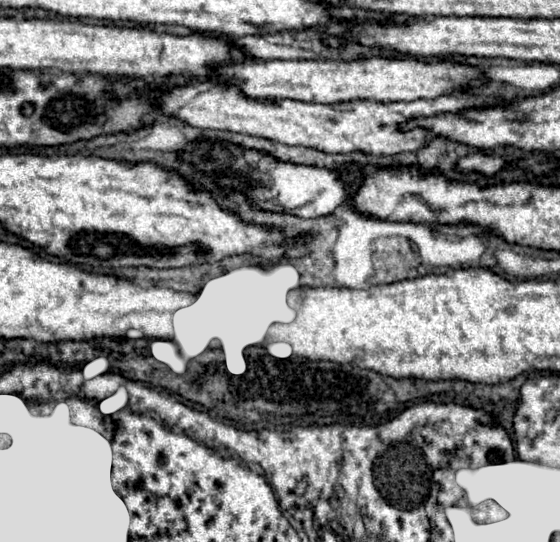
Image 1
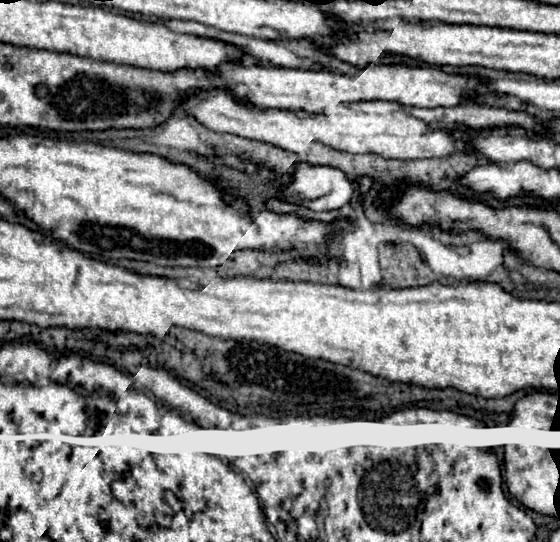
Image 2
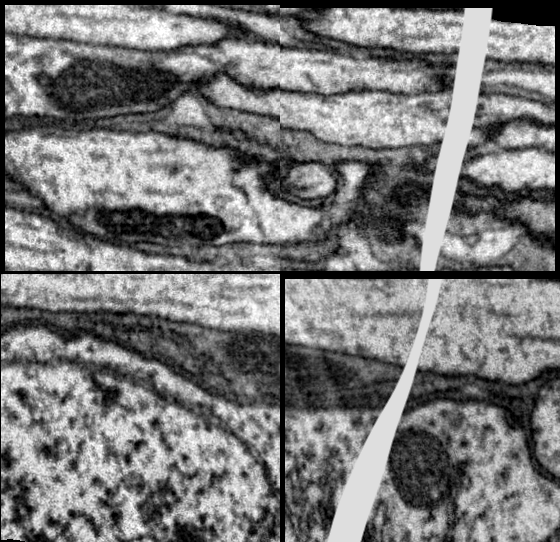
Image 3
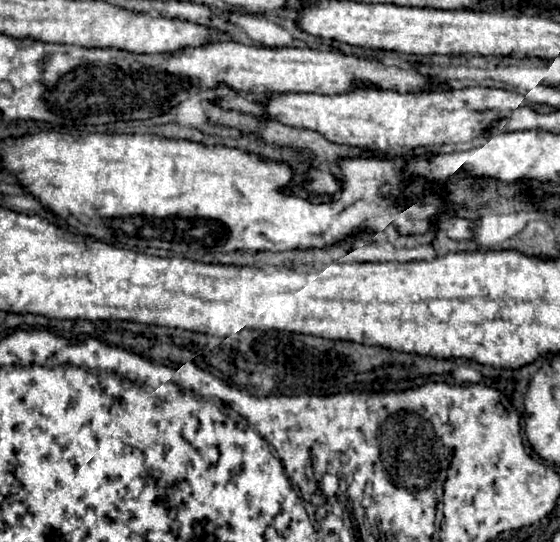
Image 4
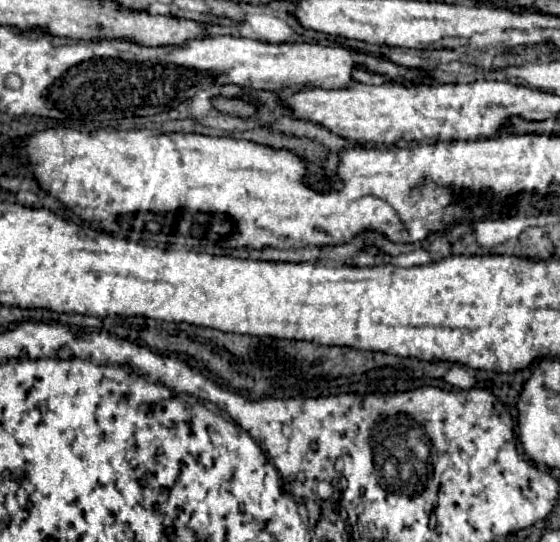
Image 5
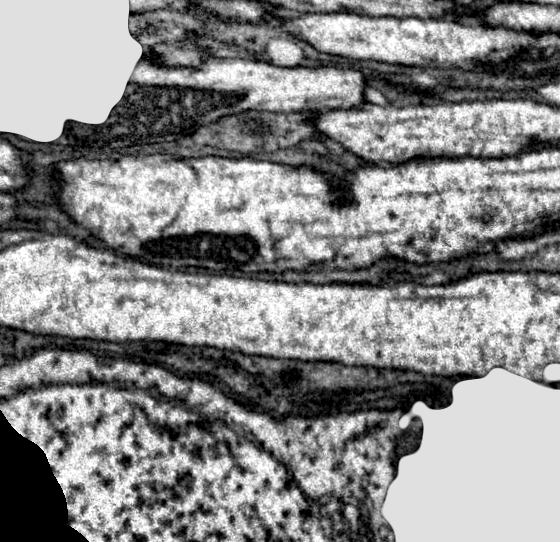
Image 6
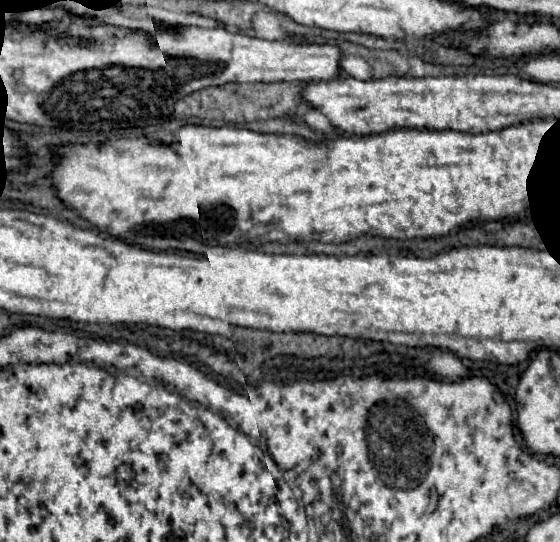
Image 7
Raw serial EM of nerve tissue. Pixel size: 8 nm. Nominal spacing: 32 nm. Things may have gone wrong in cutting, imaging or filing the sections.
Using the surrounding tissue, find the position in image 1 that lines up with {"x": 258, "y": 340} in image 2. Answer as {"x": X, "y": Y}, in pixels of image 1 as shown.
{"x": 258, "y": 349}

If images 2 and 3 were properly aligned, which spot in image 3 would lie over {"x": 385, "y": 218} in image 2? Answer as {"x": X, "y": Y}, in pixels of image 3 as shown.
{"x": 375, "y": 207}

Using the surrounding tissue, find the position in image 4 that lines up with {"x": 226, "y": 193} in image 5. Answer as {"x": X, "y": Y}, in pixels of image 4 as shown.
{"x": 220, "y": 199}

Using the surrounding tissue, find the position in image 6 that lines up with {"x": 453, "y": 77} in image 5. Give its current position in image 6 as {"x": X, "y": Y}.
{"x": 470, "y": 95}

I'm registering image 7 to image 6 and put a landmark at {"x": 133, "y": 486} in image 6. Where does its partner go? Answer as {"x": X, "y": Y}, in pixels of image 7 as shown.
{"x": 110, "y": 468}

